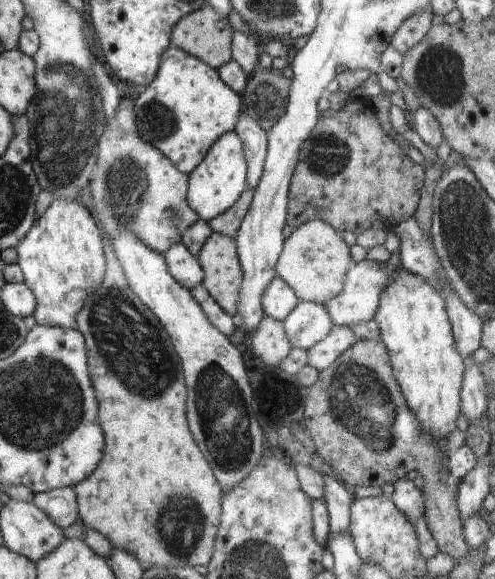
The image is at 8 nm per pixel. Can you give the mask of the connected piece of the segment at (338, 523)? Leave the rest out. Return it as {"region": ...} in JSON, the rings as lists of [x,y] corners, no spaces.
{"region":[[[323,476],[324,498],[328,510],[331,534],[349,534],[350,506],[354,501],[352,491],[337,477]]]}

